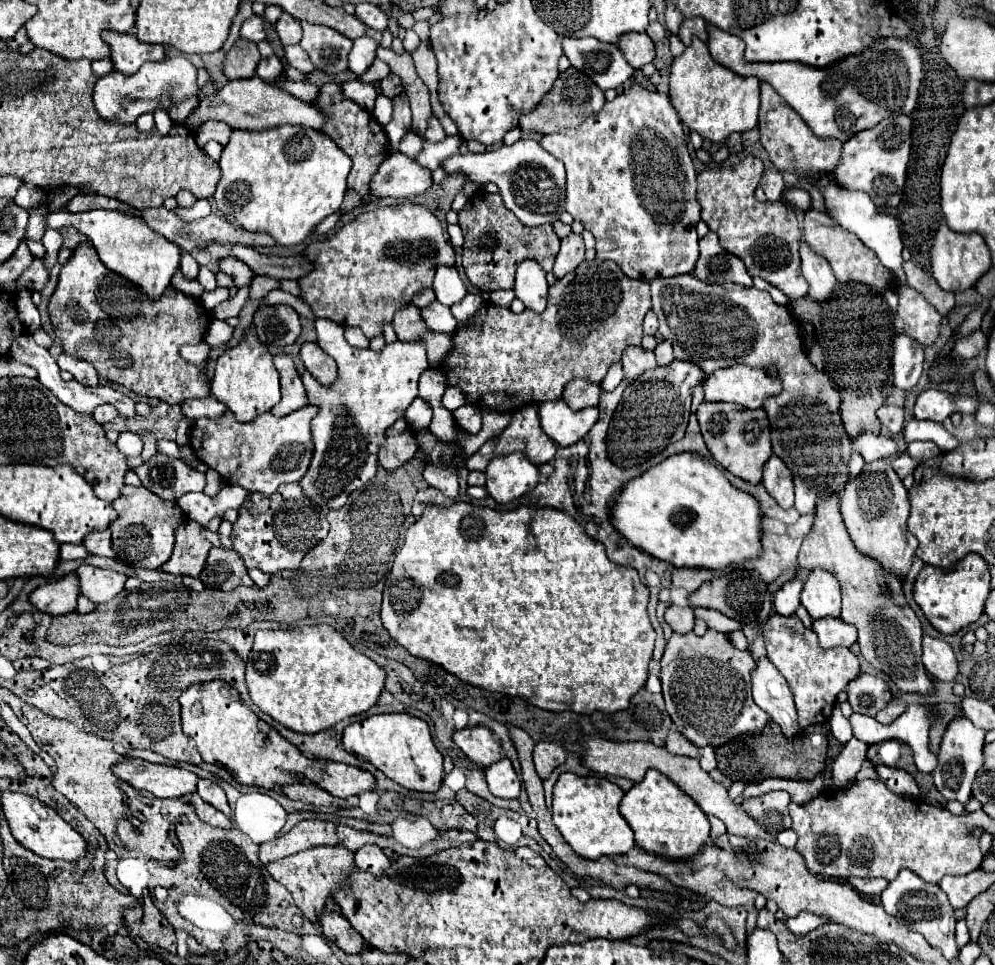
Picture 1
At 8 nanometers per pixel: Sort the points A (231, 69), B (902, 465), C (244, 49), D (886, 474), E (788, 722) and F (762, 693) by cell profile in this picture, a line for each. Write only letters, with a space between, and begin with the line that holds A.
A C
B
D
E F

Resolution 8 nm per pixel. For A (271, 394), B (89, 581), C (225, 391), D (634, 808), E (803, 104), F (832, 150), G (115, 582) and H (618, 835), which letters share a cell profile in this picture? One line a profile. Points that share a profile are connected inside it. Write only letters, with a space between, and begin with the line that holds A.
A C
B G
D
E
F
H

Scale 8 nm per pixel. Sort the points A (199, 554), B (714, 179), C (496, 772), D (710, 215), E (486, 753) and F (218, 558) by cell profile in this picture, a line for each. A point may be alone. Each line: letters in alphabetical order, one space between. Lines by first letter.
A
B D
C
E
F

